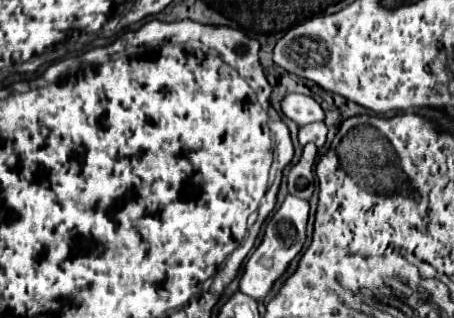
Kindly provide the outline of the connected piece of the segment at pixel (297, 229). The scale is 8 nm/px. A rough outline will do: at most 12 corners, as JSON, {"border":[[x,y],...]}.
{"border":[[288,195],[250,255],[240,291],[260,301],[306,241],[310,205]]}

